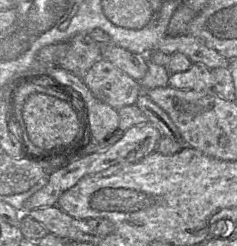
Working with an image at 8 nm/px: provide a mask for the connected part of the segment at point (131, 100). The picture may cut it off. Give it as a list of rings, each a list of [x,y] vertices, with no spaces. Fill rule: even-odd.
[[[105,59],[97,61],[82,80],[96,99],[116,110],[135,104],[144,92],[140,81]]]

